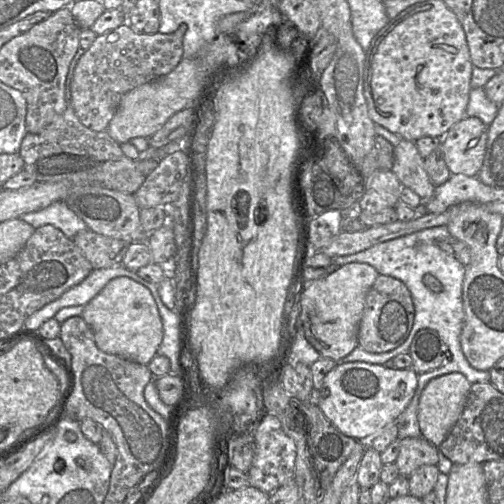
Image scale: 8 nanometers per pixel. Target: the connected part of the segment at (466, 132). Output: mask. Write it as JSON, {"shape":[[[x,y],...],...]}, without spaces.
{"shape":[[[467,115],[455,123],[441,139],[444,159],[451,174],[478,177],[486,153],[488,126]]]}

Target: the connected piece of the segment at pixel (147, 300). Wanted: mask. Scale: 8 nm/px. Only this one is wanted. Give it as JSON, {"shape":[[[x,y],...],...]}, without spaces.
{"shape":[[[125,276],[113,278],[85,305],[81,316],[103,352],[144,365],[157,355],[163,324],[151,291],[142,283]]]}

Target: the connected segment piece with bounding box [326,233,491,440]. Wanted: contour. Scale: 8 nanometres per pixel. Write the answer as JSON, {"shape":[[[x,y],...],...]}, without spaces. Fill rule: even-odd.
{"shape":[[[420,233],[409,234],[382,242],[353,255],[334,258],[333,264],[329,268],[326,268],[327,274],[330,275],[341,266],[350,263],[368,264],[380,275],[390,276],[403,282],[411,293],[415,307],[414,325],[408,338],[401,346],[389,352],[370,353],[358,345],[350,354],[337,361],[337,365],[349,362],[366,362],[370,364],[384,365],[387,361],[393,360],[400,354],[409,354],[414,337],[418,331],[425,328],[435,330],[449,348],[451,359],[447,363],[429,372],[419,374],[417,389],[412,400],[395,421],[398,428],[398,438],[400,440],[422,437],[418,423],[418,406],[421,393],[431,379],[452,372],[459,372],[462,373],[471,384],[491,382],[489,371],[481,371],[473,368],[466,359],[461,347],[460,335],[464,325],[465,316],[462,289],[466,266],[461,264],[454,255],[443,251],[438,246],[439,242],[443,241],[435,240],[434,235],[421,235]],[[425,274],[431,274],[436,277],[443,285],[443,291],[440,293],[430,291],[423,283]]]}

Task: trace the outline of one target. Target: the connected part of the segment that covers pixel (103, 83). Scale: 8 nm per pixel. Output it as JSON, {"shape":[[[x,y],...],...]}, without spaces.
{"shape":[[[125,22],[116,29],[97,35],[92,45],[79,59],[71,82],[70,105],[80,122],[93,131],[106,130],[120,105],[122,97],[127,92],[168,74],[177,66],[183,56],[182,38],[185,30],[186,26],[181,25],[174,33],[146,34],[135,31],[128,22]]]}

